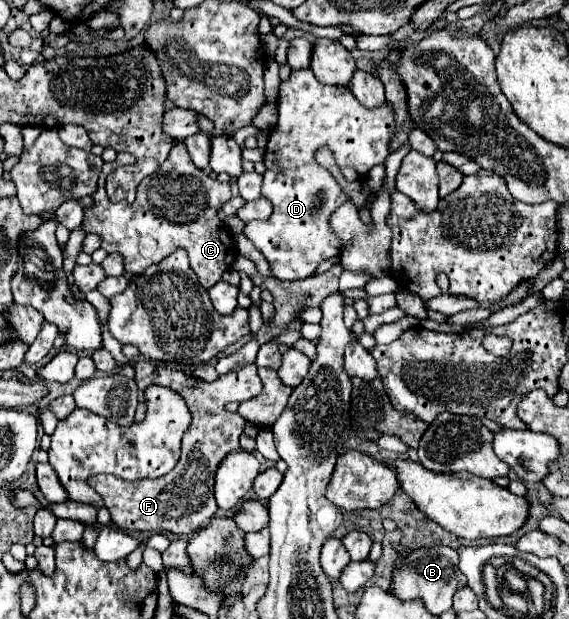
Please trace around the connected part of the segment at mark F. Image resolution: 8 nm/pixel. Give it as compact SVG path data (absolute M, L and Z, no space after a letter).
M137 361L135 365L135 381L138 387L138 406L134 421L143 421L146 414L145 389L149 385L169 387L179 391L191 411L191 425L187 427L181 441L181 459L173 471L159 479L143 479L143 481L121 481L113 475L93 475L87 483L103 497L105 507L111 513L113 525L123 531L149 531L149 533L173 533L173 535L189 535L195 529L205 527L217 513L217 503L213 497L213 481L215 471L229 451L237 451L239 435L245 429L245 419L237 413L227 413L223 407L229 401L247 401L257 397L263 391L263 383L257 375L257 365L249 363L229 373L221 375L217 381L207 383L195 379L191 375L183 375L181 371L173 371L165 365L155 365L151 361Z

